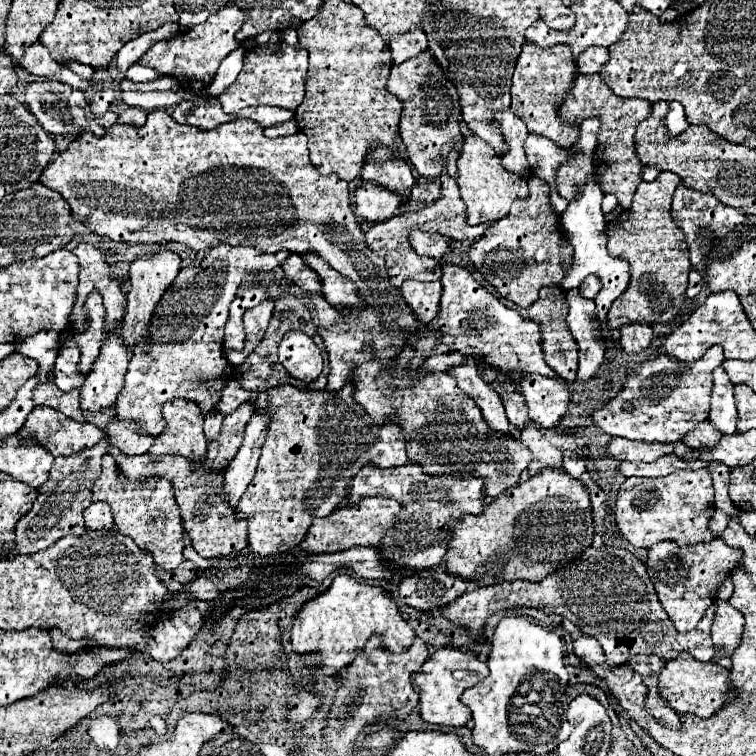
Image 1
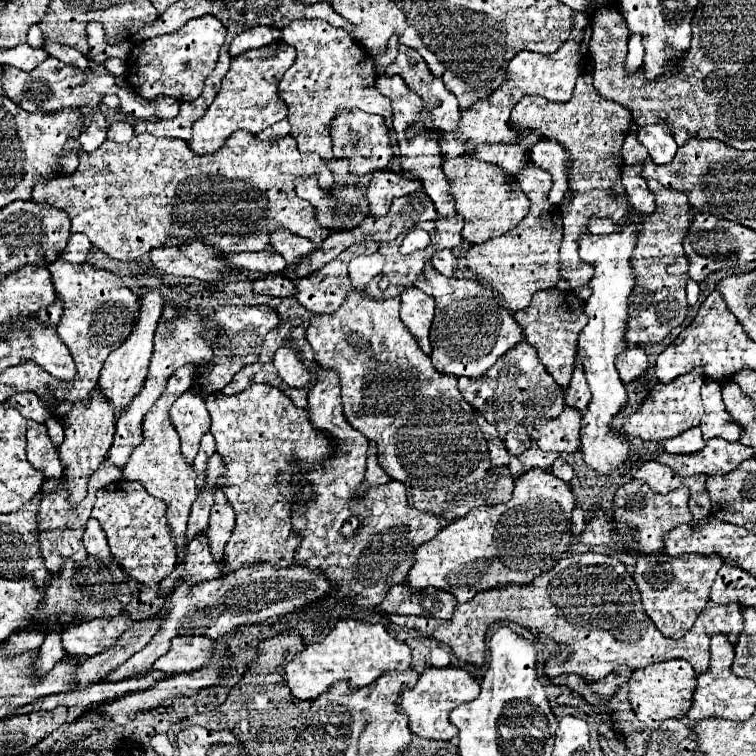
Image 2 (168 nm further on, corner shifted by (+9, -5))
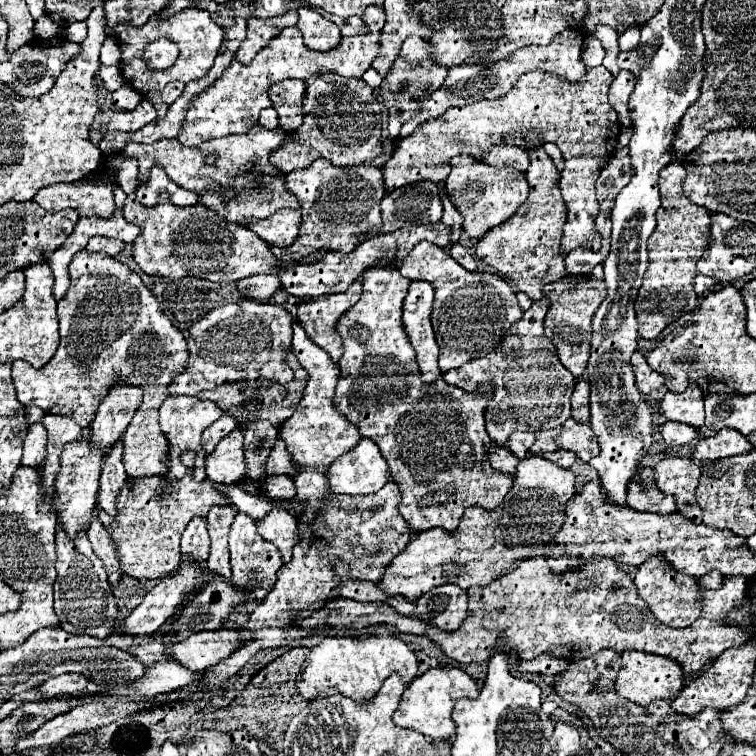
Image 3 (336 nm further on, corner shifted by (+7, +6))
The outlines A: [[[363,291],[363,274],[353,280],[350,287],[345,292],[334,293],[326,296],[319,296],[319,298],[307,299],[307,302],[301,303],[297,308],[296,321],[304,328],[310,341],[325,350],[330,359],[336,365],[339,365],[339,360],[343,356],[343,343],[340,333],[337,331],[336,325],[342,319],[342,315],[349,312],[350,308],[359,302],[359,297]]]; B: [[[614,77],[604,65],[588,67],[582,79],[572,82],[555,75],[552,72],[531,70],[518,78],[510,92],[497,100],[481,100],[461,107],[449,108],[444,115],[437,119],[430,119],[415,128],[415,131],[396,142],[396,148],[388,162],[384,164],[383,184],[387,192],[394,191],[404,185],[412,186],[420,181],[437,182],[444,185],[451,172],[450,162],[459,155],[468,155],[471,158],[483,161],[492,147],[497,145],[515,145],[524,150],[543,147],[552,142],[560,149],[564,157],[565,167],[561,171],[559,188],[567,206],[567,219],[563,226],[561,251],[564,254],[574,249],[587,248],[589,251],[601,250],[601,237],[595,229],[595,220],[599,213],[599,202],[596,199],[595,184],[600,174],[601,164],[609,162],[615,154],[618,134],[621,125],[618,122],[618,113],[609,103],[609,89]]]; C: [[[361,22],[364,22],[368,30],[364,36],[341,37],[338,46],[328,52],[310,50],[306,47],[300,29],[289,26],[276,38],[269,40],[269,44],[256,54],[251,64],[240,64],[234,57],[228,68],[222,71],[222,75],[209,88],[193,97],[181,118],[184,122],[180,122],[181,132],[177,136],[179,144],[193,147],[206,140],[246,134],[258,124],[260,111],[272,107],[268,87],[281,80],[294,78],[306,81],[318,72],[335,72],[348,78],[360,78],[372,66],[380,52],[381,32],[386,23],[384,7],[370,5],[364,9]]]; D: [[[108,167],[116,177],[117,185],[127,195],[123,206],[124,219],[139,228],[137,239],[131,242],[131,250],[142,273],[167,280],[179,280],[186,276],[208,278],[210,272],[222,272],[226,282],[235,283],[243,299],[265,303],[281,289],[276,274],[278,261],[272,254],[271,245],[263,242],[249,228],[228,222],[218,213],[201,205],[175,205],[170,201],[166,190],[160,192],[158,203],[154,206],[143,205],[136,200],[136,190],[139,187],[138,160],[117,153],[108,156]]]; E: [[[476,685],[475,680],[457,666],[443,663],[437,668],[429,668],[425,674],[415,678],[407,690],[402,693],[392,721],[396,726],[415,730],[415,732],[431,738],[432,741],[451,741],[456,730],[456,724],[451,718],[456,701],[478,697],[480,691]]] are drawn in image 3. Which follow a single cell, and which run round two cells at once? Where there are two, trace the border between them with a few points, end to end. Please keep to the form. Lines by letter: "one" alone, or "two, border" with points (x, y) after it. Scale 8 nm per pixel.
A: one
B: one
C: one
D: two, border (275, 273), (254, 273), (247, 277), (241, 277), (235, 283)
E: one

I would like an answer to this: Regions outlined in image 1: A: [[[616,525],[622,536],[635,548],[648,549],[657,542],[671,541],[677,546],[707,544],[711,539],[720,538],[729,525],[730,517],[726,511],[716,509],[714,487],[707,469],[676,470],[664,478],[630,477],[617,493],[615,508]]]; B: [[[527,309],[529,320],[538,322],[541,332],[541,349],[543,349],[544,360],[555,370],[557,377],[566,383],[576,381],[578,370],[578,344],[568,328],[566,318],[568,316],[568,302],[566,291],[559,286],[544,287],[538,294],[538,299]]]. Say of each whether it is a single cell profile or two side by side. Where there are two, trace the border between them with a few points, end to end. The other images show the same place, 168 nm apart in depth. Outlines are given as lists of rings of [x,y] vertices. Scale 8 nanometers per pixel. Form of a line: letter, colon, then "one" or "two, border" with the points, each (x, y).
A: two, border (715, 508), (708, 519), (708, 529), (714, 537)
B: one

